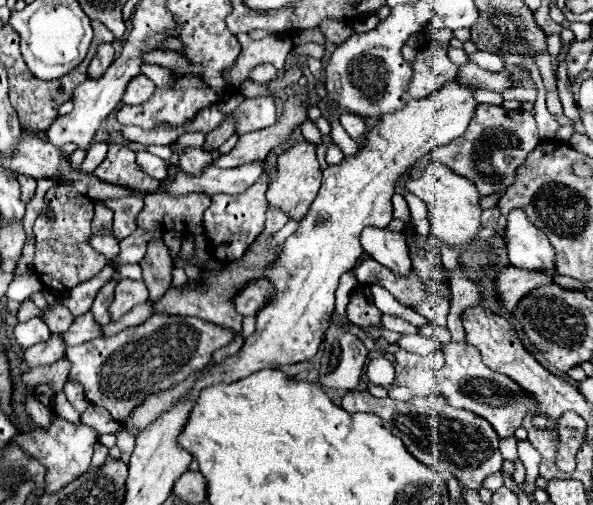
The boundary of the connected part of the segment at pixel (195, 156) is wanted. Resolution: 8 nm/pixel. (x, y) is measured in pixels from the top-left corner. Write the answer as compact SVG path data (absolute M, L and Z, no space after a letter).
M186 147L180 151L180 169L192 175L198 175L202 167L212 163L212 155L200 147Z

